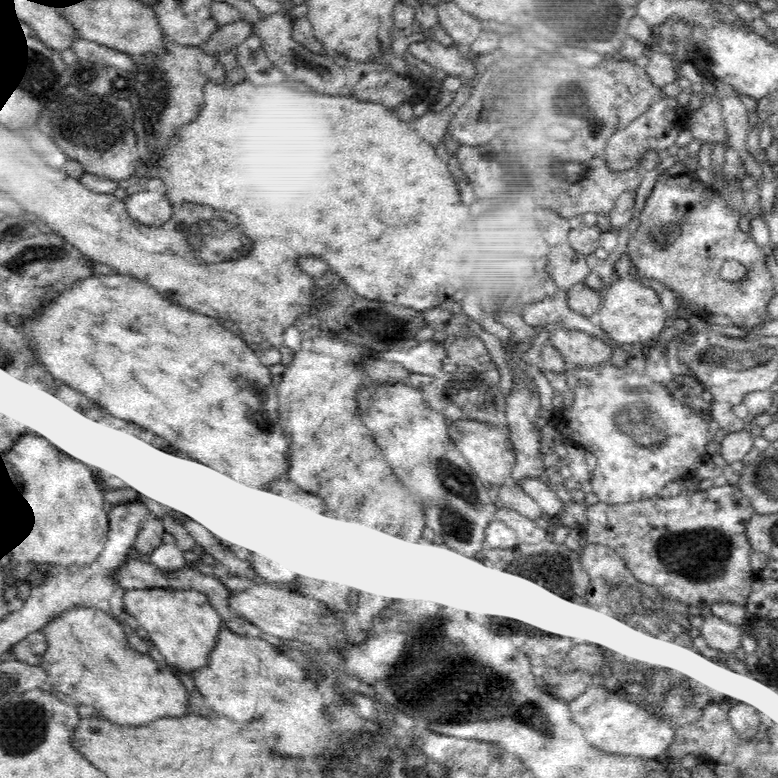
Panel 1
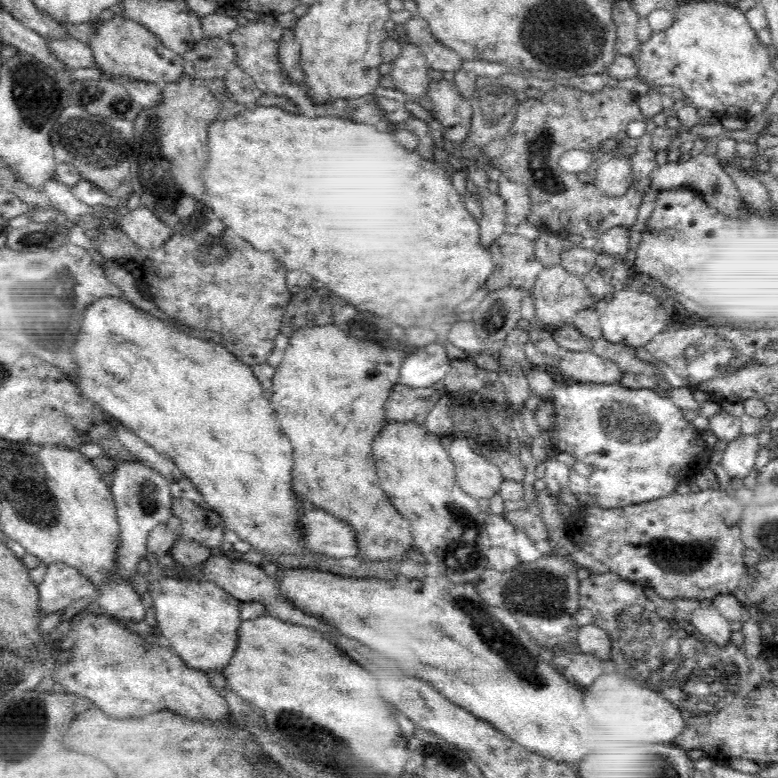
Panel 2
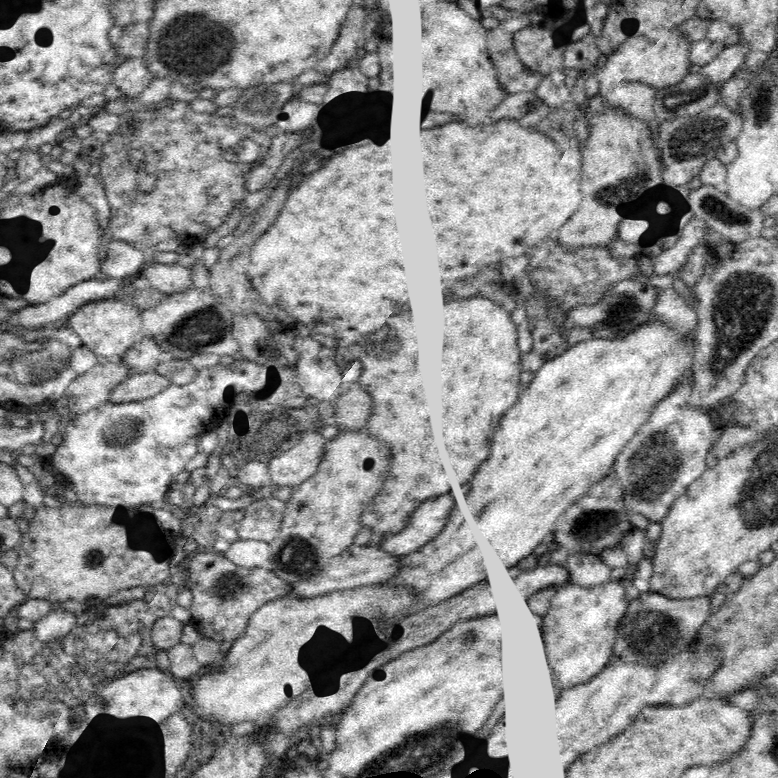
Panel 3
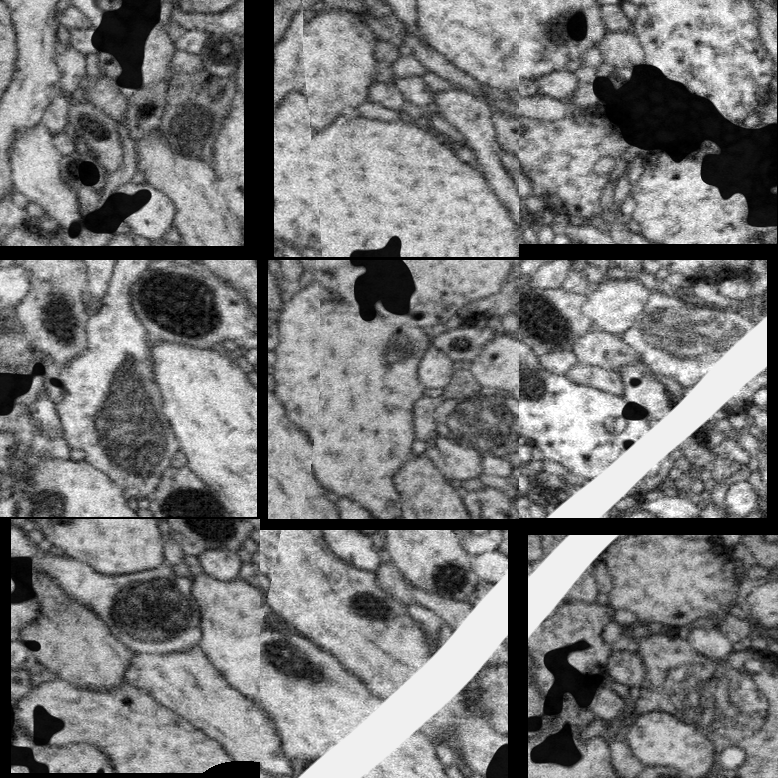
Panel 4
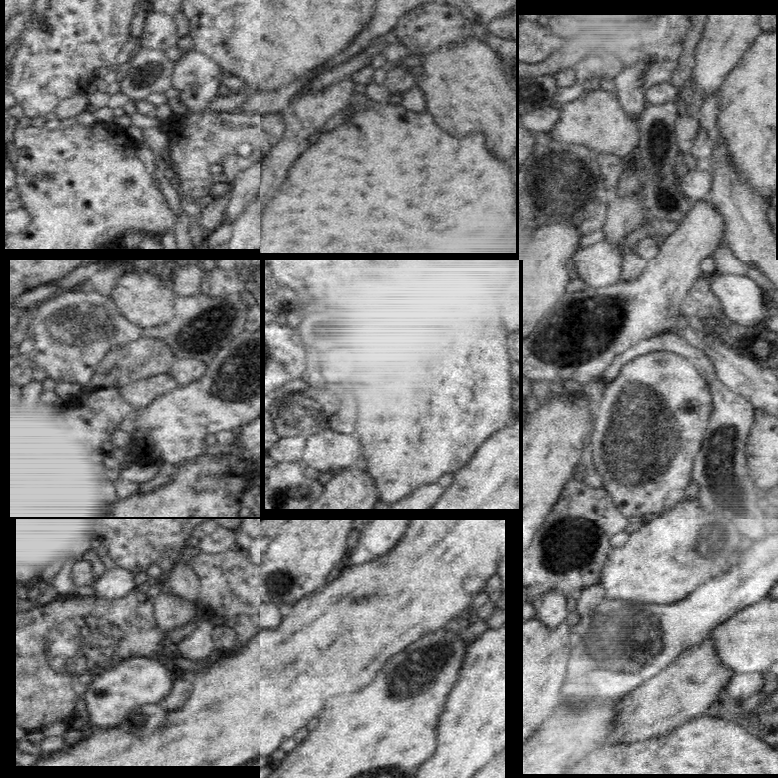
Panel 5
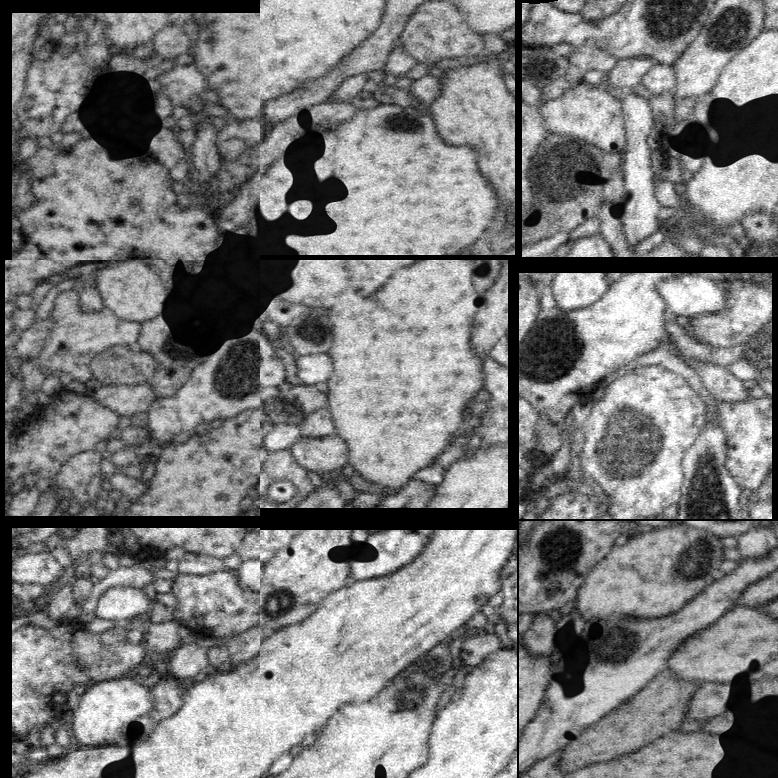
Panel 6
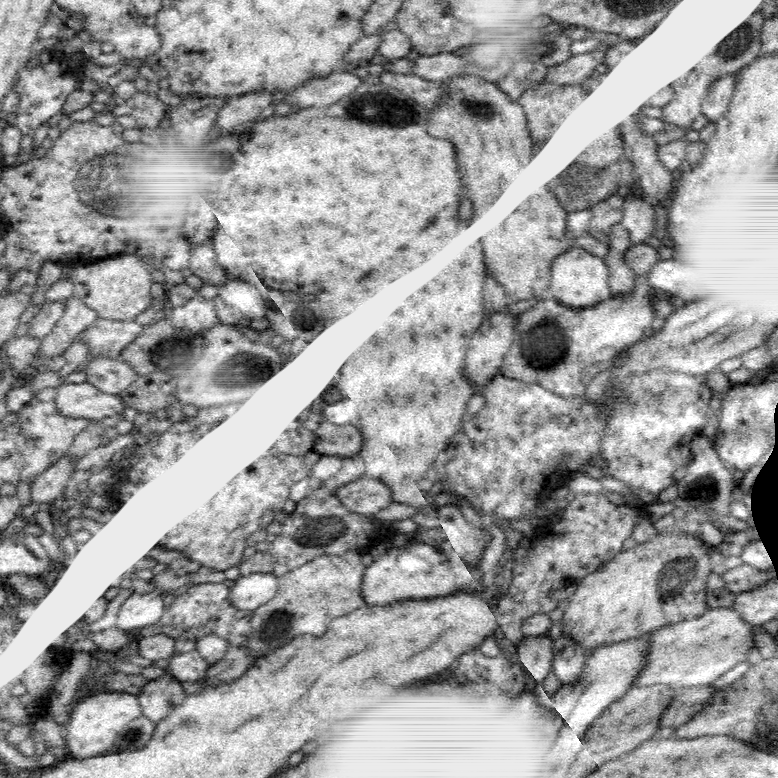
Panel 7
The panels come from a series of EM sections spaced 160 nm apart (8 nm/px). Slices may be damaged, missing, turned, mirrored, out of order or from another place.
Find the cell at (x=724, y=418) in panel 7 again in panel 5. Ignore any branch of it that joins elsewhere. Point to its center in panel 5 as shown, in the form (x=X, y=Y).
(x=769, y=452)

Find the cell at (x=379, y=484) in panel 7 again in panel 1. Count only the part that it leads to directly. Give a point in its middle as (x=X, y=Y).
(x=484, y=448)

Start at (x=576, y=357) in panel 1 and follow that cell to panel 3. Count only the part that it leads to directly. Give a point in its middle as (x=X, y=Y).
(x=138, y=387)

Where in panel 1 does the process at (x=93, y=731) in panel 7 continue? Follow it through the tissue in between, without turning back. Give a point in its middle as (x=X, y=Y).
(x=619, y=728)

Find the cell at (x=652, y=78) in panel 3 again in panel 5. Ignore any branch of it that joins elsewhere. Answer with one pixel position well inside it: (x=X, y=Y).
(x=599, y=121)

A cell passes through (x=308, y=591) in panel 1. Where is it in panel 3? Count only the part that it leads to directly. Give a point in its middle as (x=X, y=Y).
(x=454, y=369)

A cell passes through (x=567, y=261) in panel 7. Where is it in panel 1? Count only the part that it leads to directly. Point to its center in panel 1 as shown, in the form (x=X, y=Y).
(x=147, y=208)

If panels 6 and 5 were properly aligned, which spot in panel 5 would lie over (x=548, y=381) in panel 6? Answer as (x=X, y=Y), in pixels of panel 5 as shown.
(x=559, y=368)

